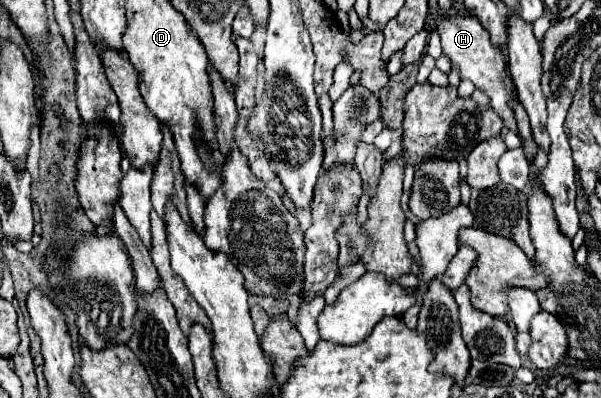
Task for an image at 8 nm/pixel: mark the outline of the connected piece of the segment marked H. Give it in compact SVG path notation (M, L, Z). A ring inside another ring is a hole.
M439 17L437 31L441 35L443 53L449 55L453 65L459 65L461 79L469 79L475 83L477 89L487 91L487 95L491 97L493 109L503 117L505 127L515 133L517 123L513 119L513 109L509 103L517 99L517 91L515 91L513 79L509 77L509 63L507 63L505 51L491 43L489 33L485 33L485 27L477 21L477 17Z

